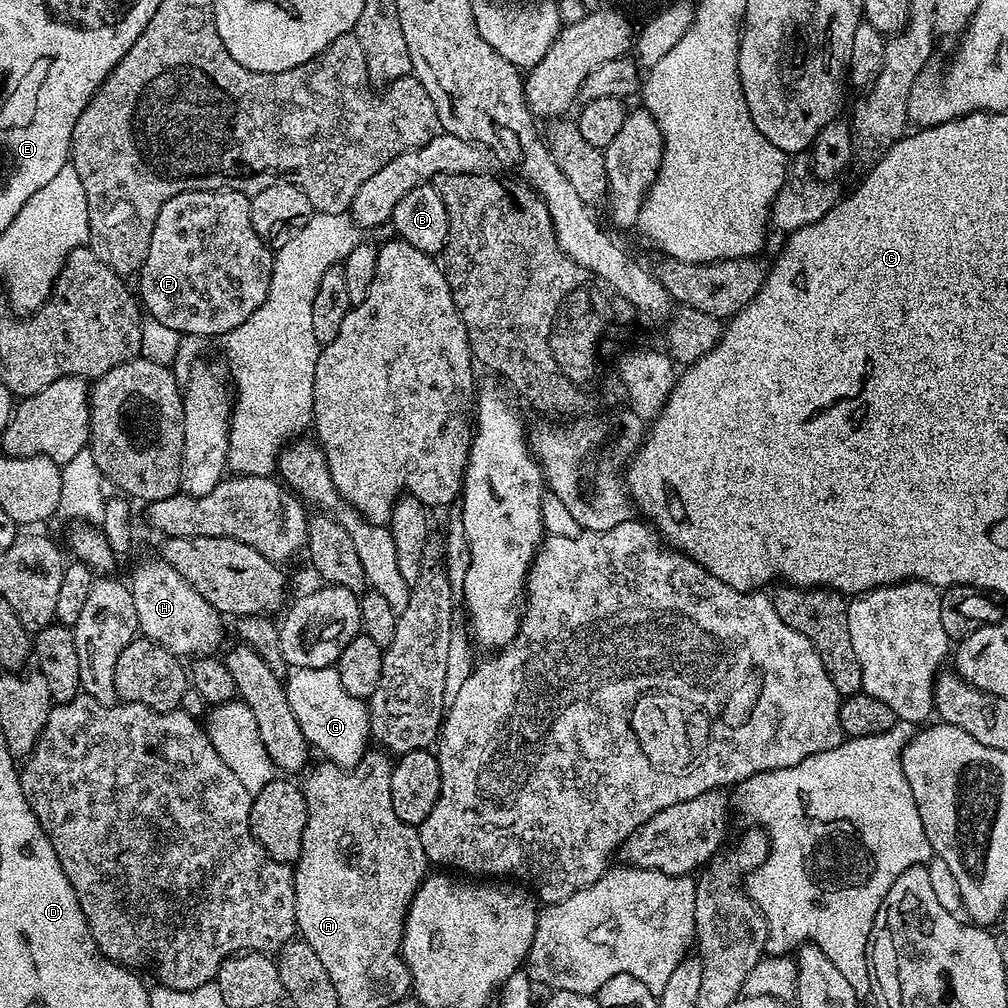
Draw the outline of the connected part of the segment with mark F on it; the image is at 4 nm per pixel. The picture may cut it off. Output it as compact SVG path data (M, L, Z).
M183 192L170 198L158 210L154 234L150 234L150 254L146 254L146 262L138 273L138 300L143 311L184 338L223 338L242 326L266 302L274 255L273 249L254 230L251 209L251 199L242 192Z

